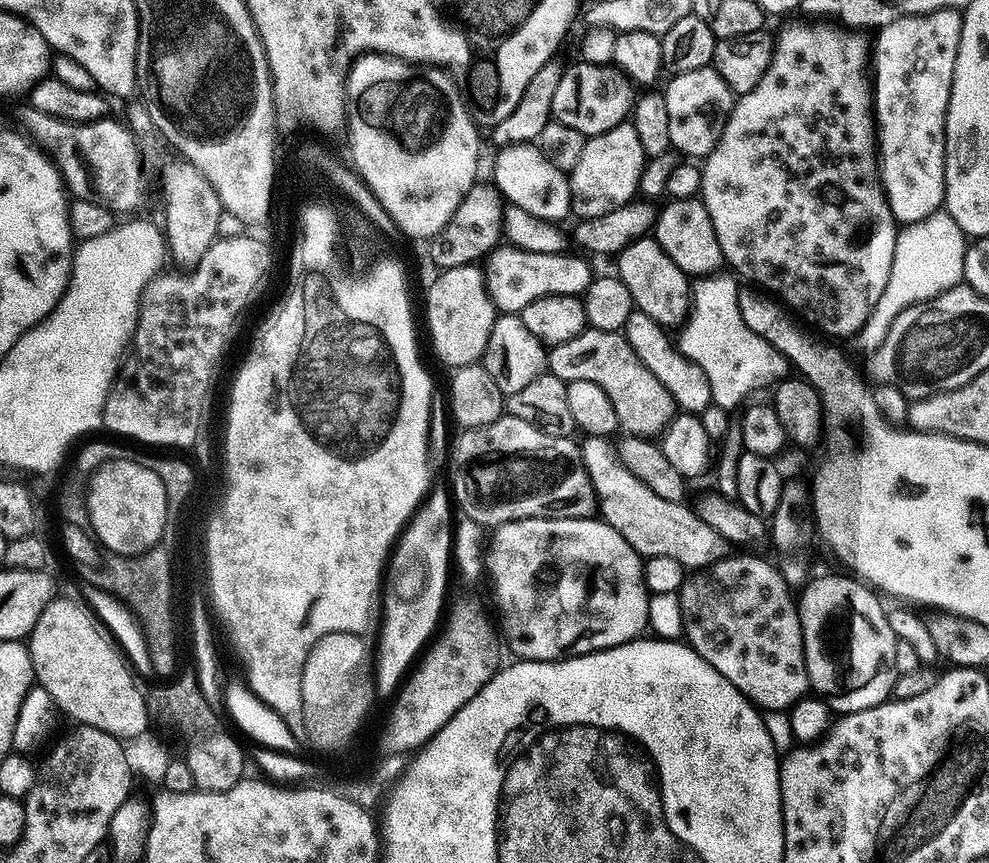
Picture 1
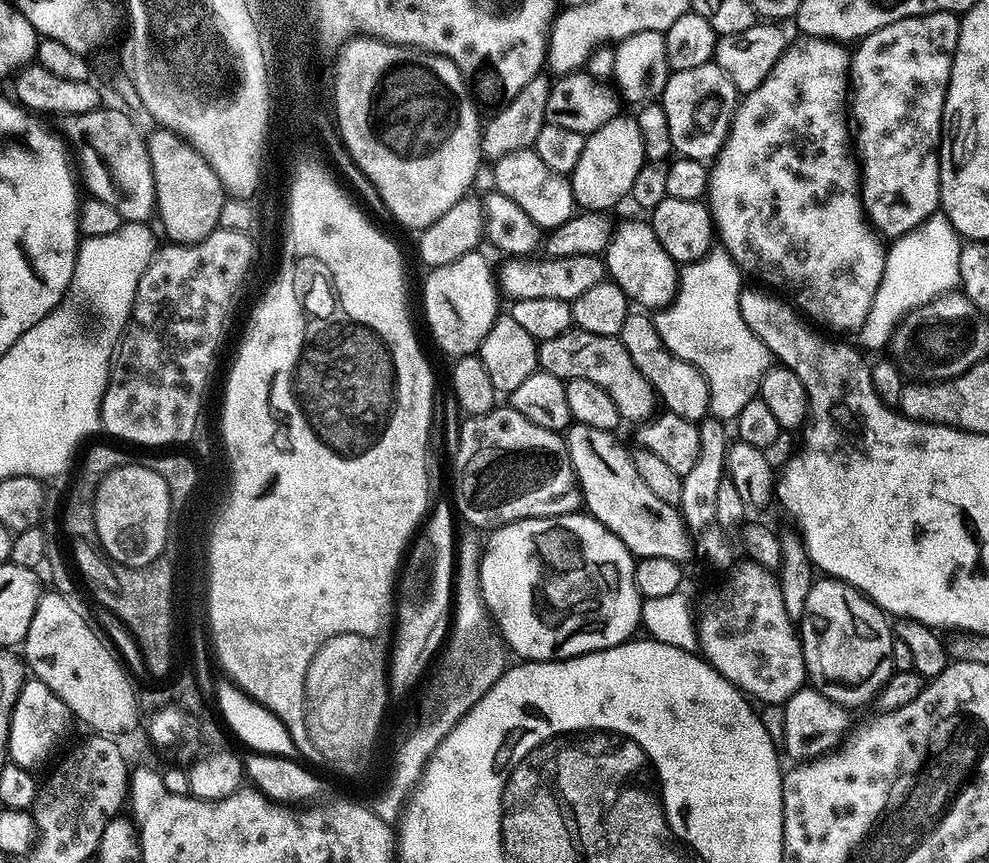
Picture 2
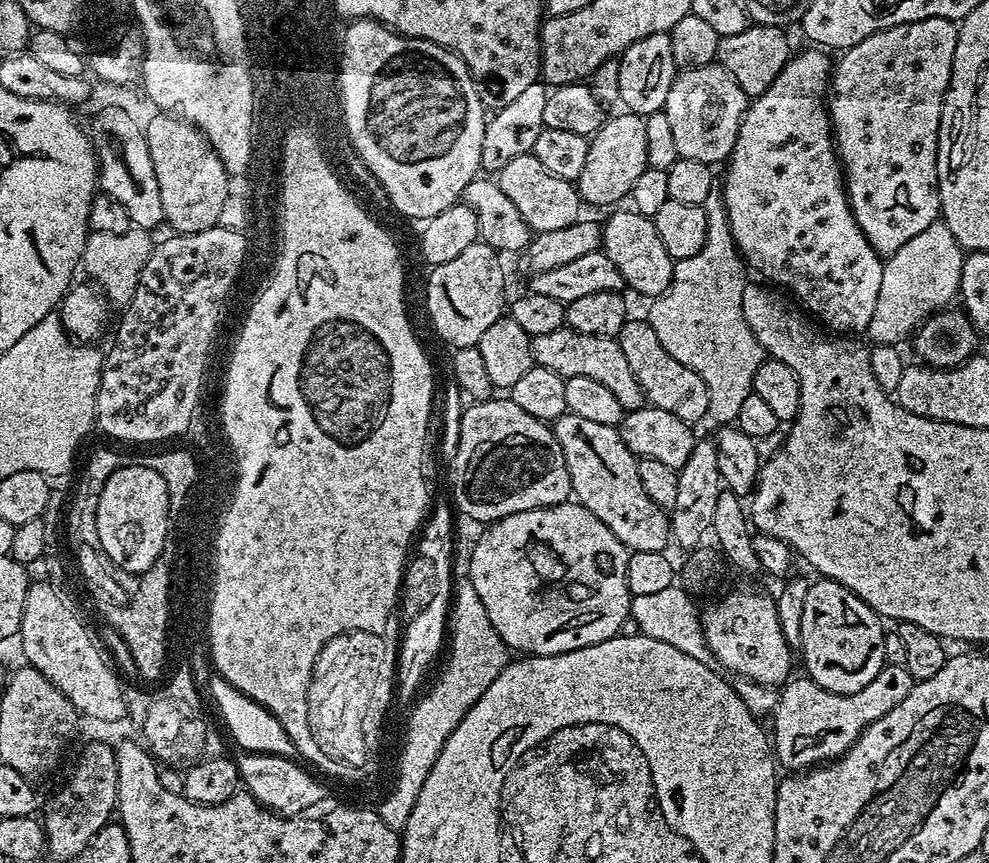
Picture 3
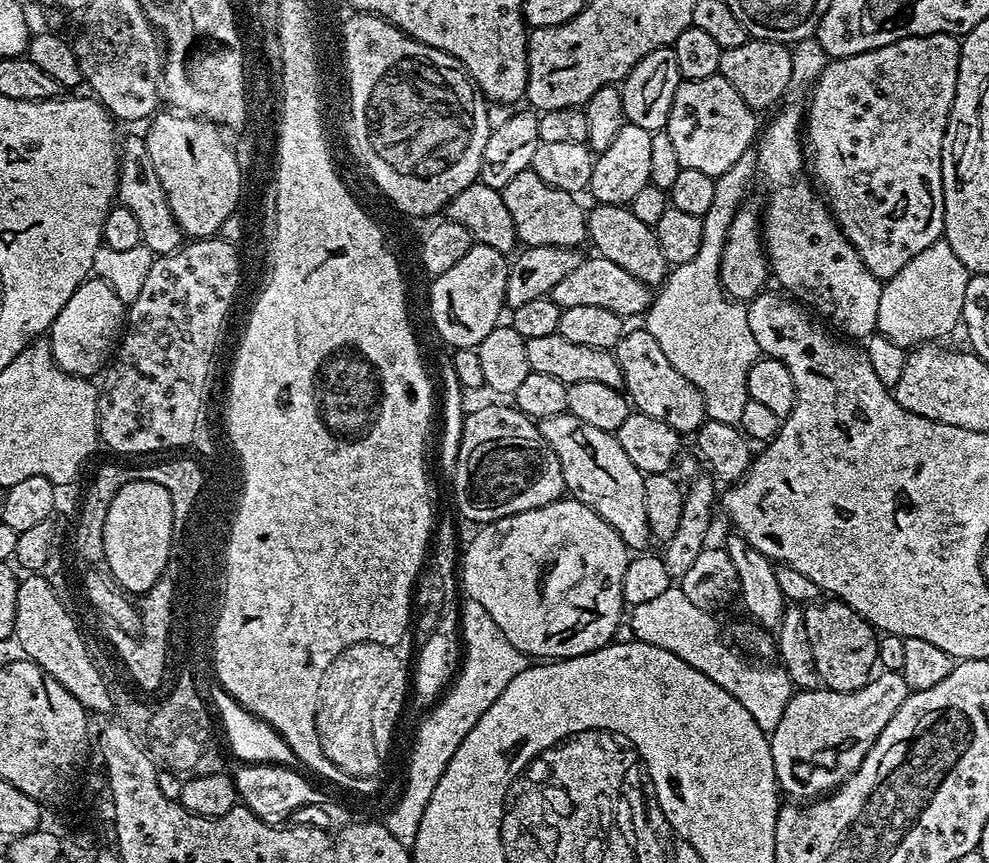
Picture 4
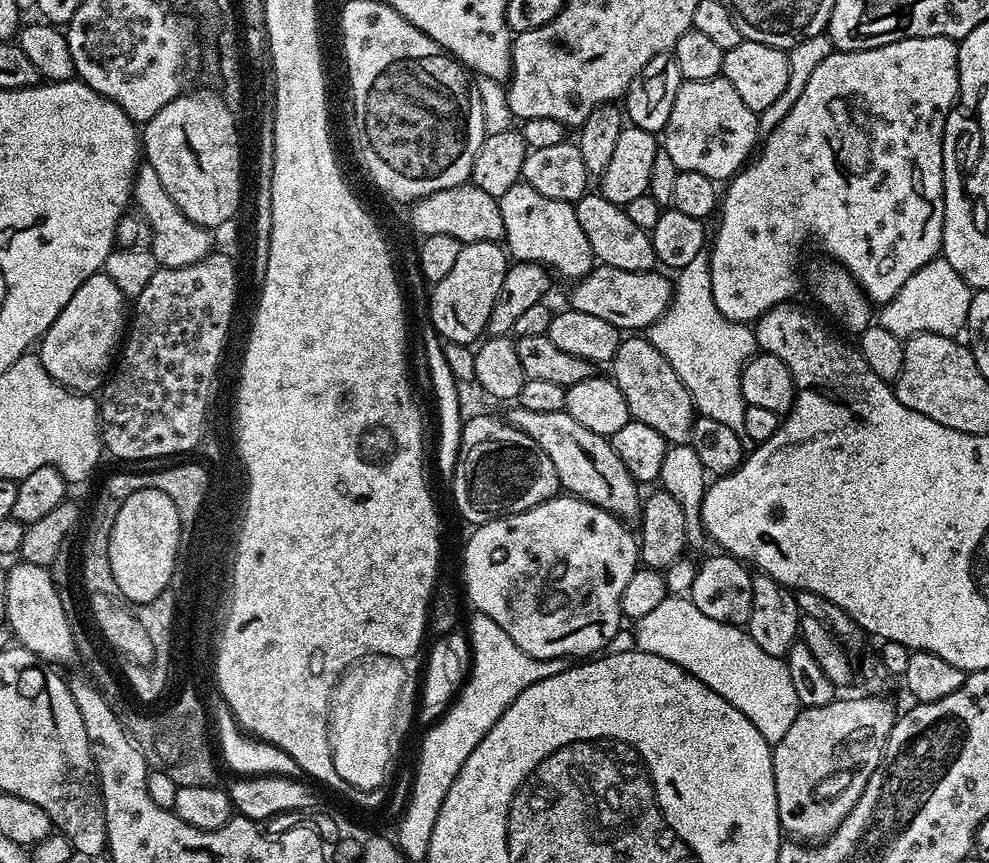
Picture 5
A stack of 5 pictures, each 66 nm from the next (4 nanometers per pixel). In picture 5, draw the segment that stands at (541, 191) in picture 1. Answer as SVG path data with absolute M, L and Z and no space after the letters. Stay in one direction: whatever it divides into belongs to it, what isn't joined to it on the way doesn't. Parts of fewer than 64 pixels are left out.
M517 182L498 197L504 227L503 243L513 261L529 260L547 266L560 276L579 278L594 266L594 257L582 226L578 226L578 214L569 201L548 198L534 190L534 186Z

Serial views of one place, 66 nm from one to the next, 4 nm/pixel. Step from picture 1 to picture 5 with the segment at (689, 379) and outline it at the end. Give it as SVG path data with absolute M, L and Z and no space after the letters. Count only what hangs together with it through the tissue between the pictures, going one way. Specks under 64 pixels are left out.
M628 334L623 337L618 350L610 361L610 379L622 390L622 398L626 398L628 415L638 422L646 422L646 426L658 430L669 445L682 446L688 444L692 433L692 422L698 413L692 405L690 390L682 386L682 378L674 374L674 366L658 354L652 343L640 334Z

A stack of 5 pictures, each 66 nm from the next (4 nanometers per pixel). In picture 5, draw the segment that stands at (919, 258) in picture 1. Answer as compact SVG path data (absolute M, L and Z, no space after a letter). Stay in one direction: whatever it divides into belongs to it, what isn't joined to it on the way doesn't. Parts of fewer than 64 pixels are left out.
M937 258L926 262L920 270L906 278L906 284L895 297L883 305L878 312L878 323L890 333L901 338L917 336L923 332L959 337L965 331L973 289L950 266L950 262Z

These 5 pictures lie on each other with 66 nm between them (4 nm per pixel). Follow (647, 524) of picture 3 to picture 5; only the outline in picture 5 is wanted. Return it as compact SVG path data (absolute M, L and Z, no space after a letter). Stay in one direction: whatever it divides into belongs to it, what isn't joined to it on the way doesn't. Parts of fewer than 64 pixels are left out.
M519 406L512 407L506 413L508 423L522 430L530 438L534 438L534 442L542 446L546 454L550 454L550 462L554 462L554 470L560 479L560 488L565 493L590 502L612 516L621 517L628 522L635 521L639 517L642 507L641 489L630 474L630 470L626 470L622 458L618 458L609 437L594 434L594 430L586 430L582 422L574 422L574 418L570 418L570 414L566 411L539 411L526 410Z

